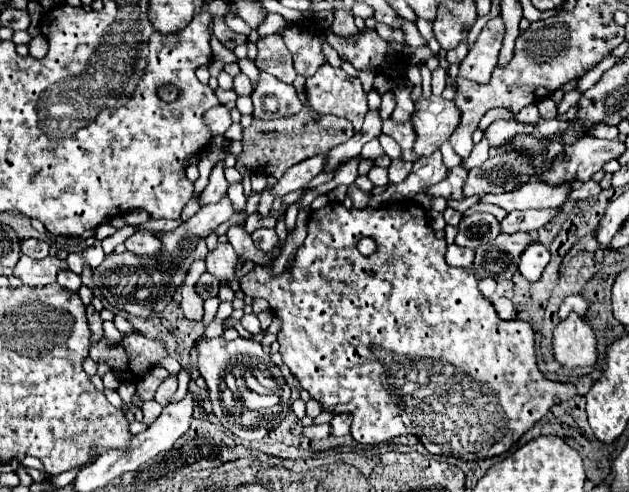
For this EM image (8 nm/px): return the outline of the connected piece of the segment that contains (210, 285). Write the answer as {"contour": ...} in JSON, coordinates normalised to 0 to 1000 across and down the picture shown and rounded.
{"contour":[[[323,555],[320,563],[320,575],[323,579],[313,579],[313,596],[323,604],[323,608],[332,608],[332,604],[345,604],[345,587],[348,587],[348,567],[335,555]]]}

